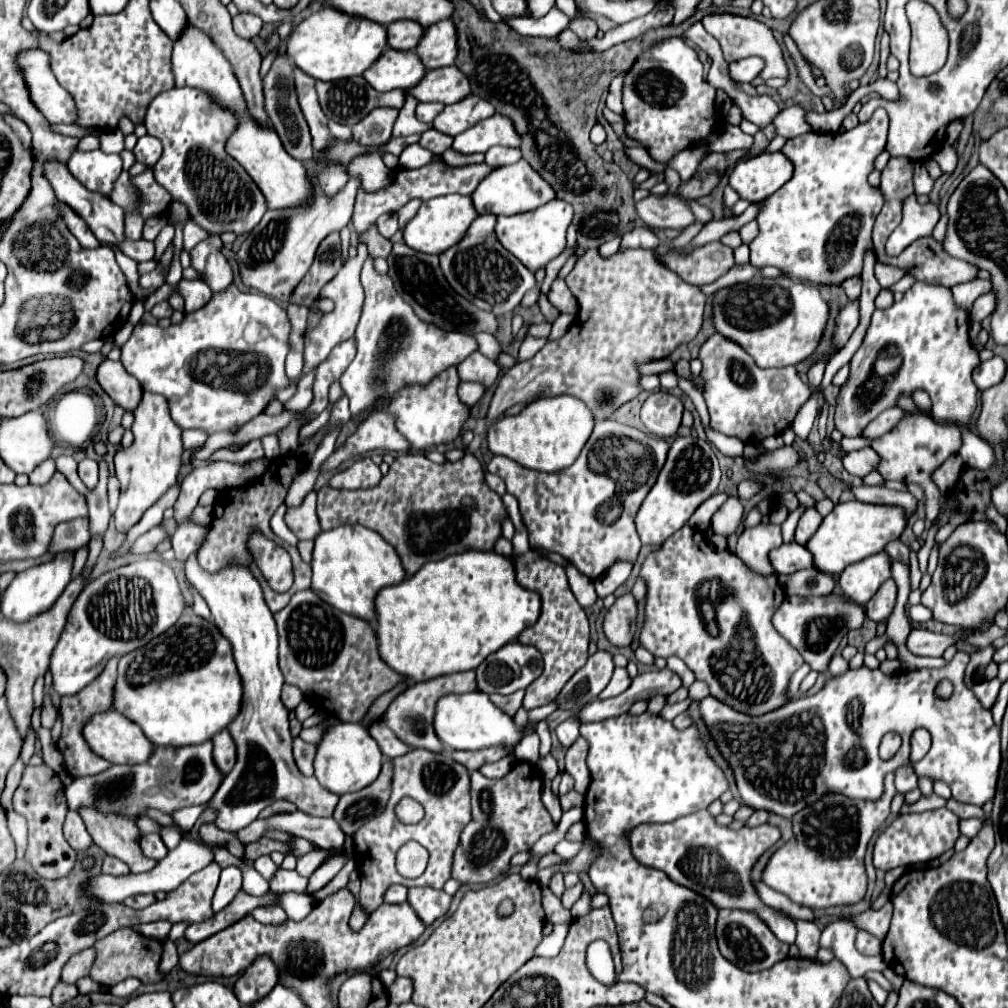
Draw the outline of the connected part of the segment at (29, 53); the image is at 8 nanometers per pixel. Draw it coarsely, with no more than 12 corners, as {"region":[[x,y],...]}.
{"region":[[24,49],[16,65],[30,101],[50,123],[76,121],[74,101],[48,53]]}

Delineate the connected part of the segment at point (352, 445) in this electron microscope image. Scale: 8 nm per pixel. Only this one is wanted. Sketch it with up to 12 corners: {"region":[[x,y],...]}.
{"region":[[392,413],[368,417],[324,463],[336,469],[356,453],[408,451]]}

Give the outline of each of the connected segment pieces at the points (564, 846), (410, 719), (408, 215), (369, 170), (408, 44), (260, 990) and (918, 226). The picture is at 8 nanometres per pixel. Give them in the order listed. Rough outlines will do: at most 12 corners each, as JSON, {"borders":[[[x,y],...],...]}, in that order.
{"borders":[[[563,839],[554,848],[565,860],[578,855],[582,841]],[[474,671],[410,685],[382,721],[408,745],[442,751],[432,707],[444,691],[476,691]],[[413,199],[397,212],[400,229],[422,205]],[[380,153],[356,155],[348,175],[366,191],[392,181],[392,171]],[[416,21],[388,25],[388,47],[412,49],[424,35]],[[258,957],[234,983],[244,1007],[268,995],[278,983],[278,967]],[[916,195],[902,201],[902,223],[886,241],[898,257],[910,243],[930,237],[940,219]]]}

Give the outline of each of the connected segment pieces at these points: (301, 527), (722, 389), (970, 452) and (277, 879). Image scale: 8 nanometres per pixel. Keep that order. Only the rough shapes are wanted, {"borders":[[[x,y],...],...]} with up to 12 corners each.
{"borders":[[[316,491],[288,507],[284,521],[298,539],[320,533]],[[716,333],[702,345],[712,427],[780,435],[812,395],[794,367],[758,369]],[[970,429],[958,451],[966,467],[988,471],[996,455]],[[282,867],[270,879],[270,889],[304,893],[306,877]]]}

